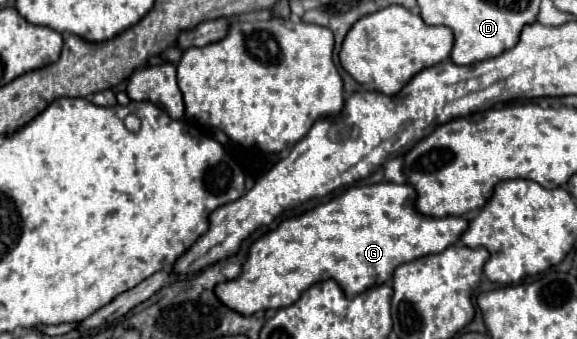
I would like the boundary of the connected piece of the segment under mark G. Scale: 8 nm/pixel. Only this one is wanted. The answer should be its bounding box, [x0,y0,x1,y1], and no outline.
[216,183,468,315]

